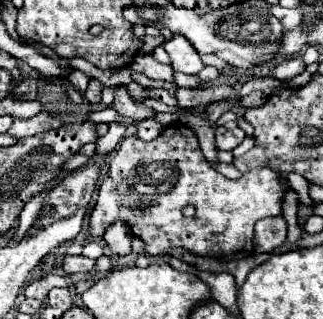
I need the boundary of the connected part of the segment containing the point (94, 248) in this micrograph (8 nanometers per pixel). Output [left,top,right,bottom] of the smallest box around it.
[83,239,105,259]

